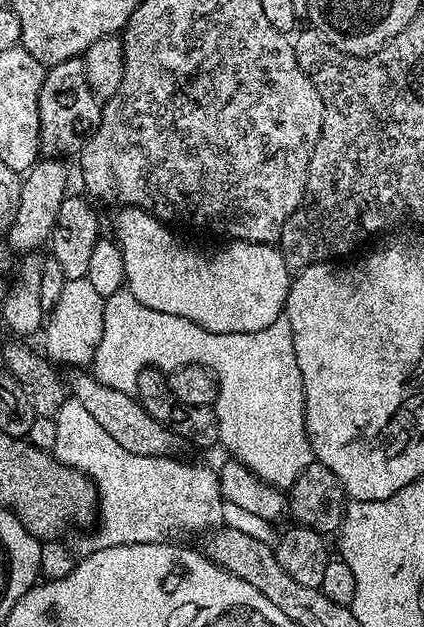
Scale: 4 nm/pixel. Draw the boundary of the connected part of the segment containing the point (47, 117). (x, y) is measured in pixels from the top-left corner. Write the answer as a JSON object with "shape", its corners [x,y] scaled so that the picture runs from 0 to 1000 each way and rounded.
{"shape":[[[182,91],[177,94],[160,94],[158,99],[144,99],[123,104],[106,116],[101,139],[92,150],[92,191],[94,191],[94,239],[97,249],[108,254],[142,254],[153,252],[153,247],[172,244],[172,247],[198,231],[210,212],[217,212],[229,204],[238,193],[241,164],[229,158],[229,153],[212,140],[212,132],[205,131],[203,105],[198,94]]]}

